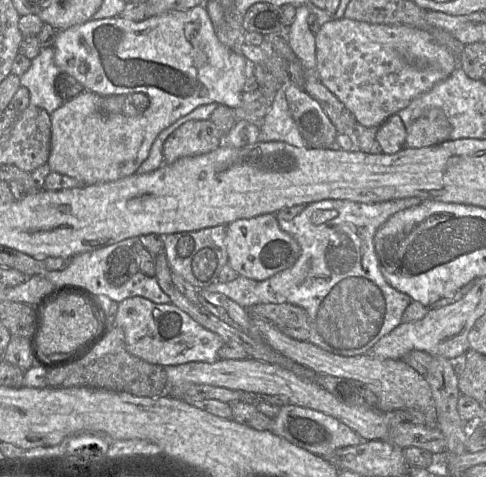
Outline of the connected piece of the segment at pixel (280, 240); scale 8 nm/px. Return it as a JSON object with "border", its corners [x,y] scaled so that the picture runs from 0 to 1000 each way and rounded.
{"border":[[[541,449],[471,468],[465,472],[463,512],[469,553],[492,577],[531,589],[597,562],[619,530],[611,505],[576,478],[566,449]]]}

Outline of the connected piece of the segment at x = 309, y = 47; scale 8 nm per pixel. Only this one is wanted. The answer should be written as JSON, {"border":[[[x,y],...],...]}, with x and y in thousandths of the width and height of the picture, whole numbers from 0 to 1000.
{"border":[[[632,13],[611,15],[605,44],[588,63],[595,94],[611,126],[630,151],[646,151],[650,143],[648,71],[634,52],[638,23]]]}

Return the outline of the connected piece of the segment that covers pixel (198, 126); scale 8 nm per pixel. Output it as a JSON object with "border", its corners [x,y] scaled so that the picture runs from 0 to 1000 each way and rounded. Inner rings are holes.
{"border":[[[434,252],[387,254],[340,294],[337,344],[436,319],[461,300],[463,283]]]}

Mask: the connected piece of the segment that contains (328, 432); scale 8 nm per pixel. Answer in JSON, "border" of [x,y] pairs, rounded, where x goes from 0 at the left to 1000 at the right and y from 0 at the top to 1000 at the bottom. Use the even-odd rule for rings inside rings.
{"border":[[[611,849],[576,855],[568,876],[560,878],[560,906],[654,956],[669,956],[695,939],[739,933],[747,925],[741,912],[691,876]]]}

